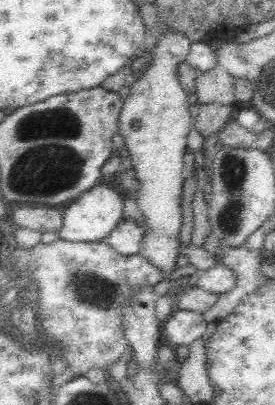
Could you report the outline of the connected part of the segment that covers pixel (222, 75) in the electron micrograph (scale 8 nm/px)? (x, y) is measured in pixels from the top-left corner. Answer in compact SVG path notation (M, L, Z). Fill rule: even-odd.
M214 67L196 78L199 104L232 105L235 100L235 79L223 67Z

